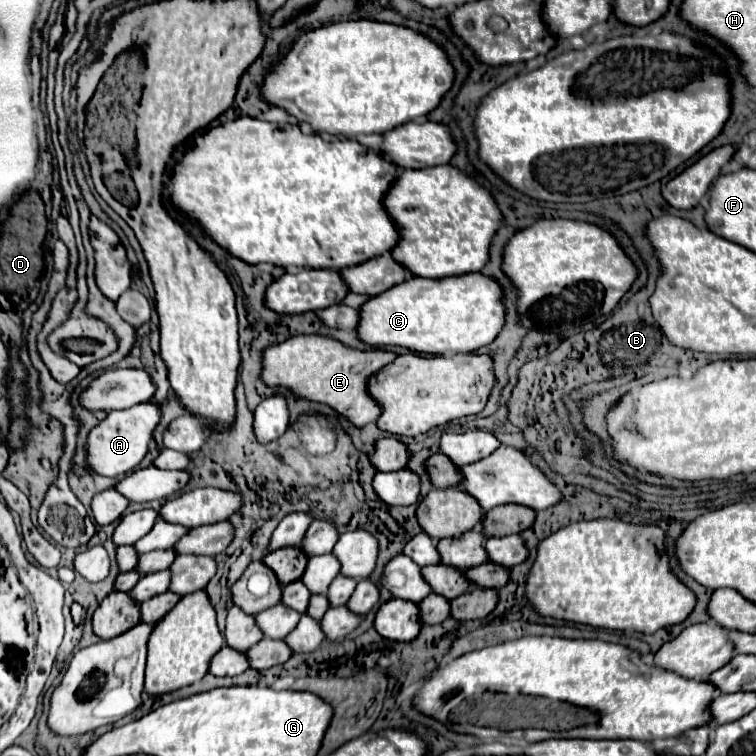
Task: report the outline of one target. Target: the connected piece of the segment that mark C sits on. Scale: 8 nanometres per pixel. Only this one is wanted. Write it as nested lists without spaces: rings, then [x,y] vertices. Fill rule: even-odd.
[[[483,273],[443,279],[411,277],[395,285],[395,289],[375,295],[359,311],[361,321],[357,333],[365,343],[373,347],[397,345],[431,355],[473,353],[489,345],[505,325],[503,287],[495,277]]]

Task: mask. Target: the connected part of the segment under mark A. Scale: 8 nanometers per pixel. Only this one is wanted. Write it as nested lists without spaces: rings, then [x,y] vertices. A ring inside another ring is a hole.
[[[153,401],[133,405],[131,409],[109,411],[107,417],[89,433],[89,439],[87,439],[89,467],[95,473],[107,475],[107,477],[117,477],[135,469],[141,463],[141,459],[147,455],[149,443],[153,439],[155,427],[159,425],[161,417],[163,417],[163,409],[159,403],[153,403]]]

